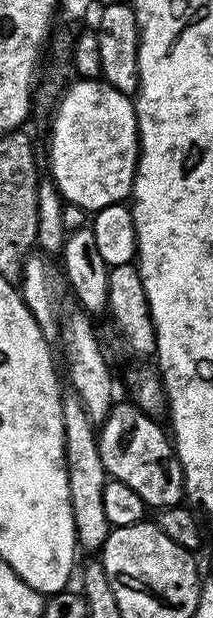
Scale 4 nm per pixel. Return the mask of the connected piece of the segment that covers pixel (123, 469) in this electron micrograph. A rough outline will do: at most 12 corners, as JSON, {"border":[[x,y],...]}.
{"border":[[114,403],[97,434],[106,477],[153,510],[186,499],[170,433]]}

